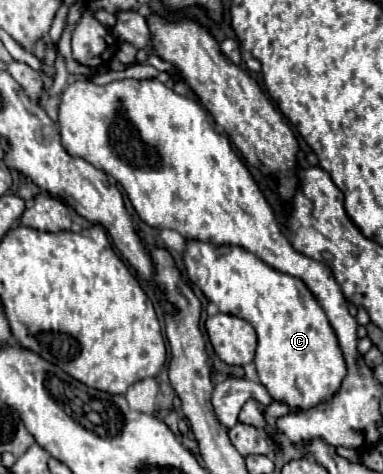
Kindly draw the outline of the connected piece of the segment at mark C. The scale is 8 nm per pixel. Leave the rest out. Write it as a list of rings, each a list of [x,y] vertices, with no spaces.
[[[186,240],[182,264],[188,280],[198,286],[220,312],[252,324],[258,334],[254,364],[260,382],[274,400],[308,410],[338,390],[346,374],[346,364],[336,334],[322,306],[300,278],[278,272],[240,246],[216,246],[200,240]]]

